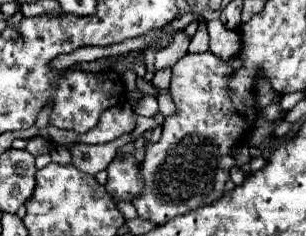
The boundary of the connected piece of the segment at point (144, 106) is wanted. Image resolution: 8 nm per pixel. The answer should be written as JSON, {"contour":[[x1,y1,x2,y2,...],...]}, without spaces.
{"contour":[[144,96,138,104,132,106,136,114,142,114,142,116,154,116,158,112,158,98,156,96]]}

